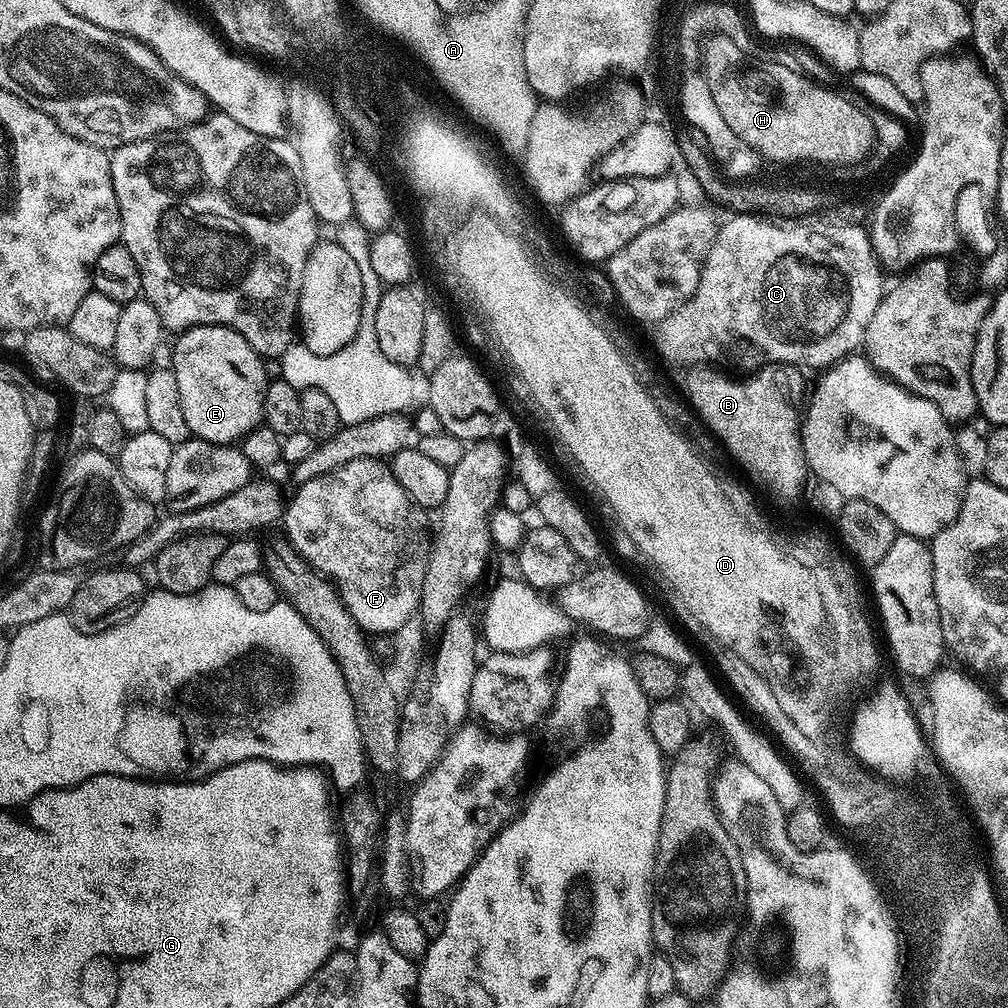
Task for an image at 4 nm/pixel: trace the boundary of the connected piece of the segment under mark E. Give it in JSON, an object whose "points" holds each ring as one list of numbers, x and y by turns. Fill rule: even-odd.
{"points":[[221,324,186,328,175,339,170,367,178,378,178,394,182,398,182,414,186,414,189,433,211,444,235,445,247,432,261,427,264,390,270,383,270,376,264,373,265,361,252,349,250,342]]}

